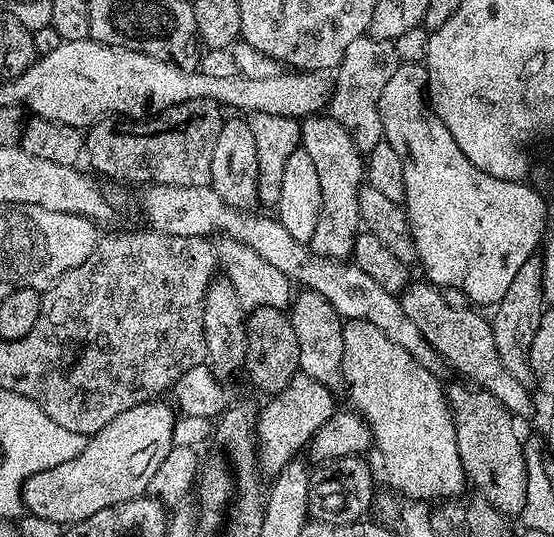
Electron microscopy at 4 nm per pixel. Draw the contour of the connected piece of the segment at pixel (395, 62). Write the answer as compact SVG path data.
M368 34L356 38L346 48L345 58L341 58L338 68L334 69L329 115L349 130L353 142L364 154L371 152L373 146L384 143L379 103L385 91L385 82L393 78L393 70L397 70L400 63L392 41Z

